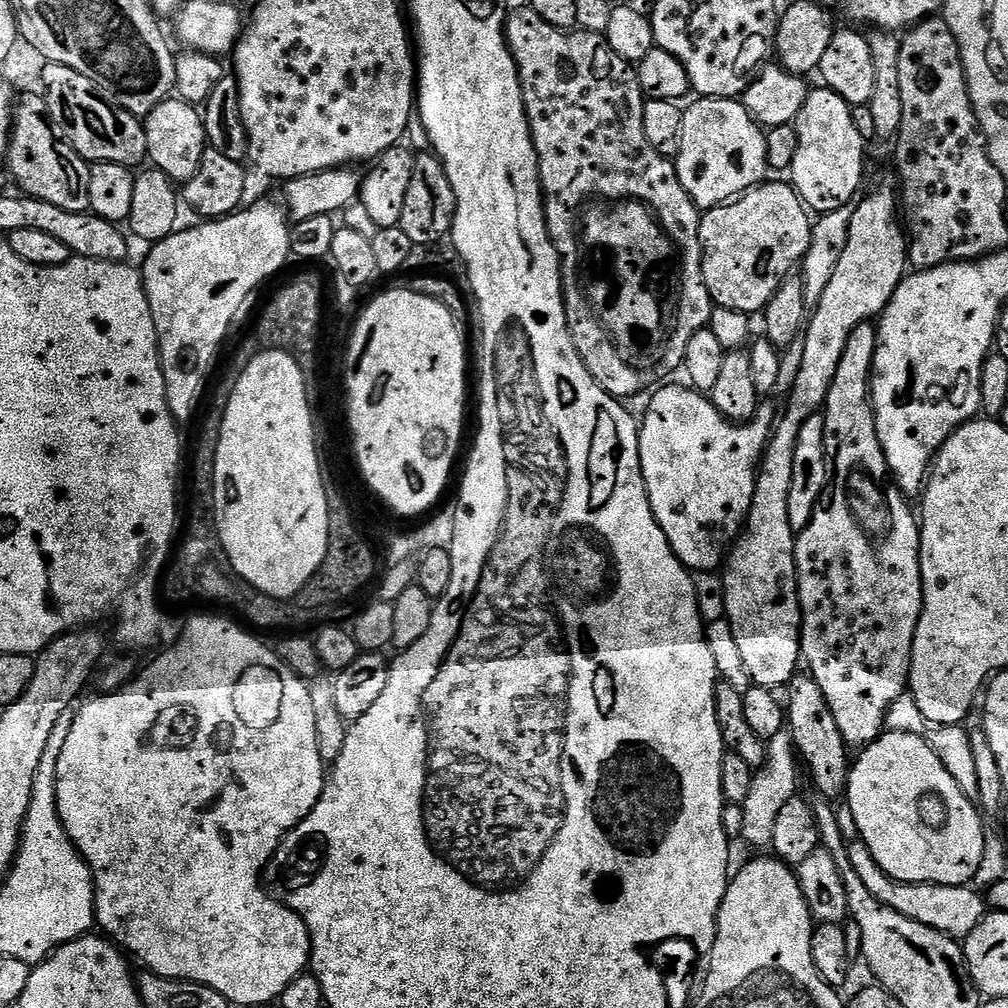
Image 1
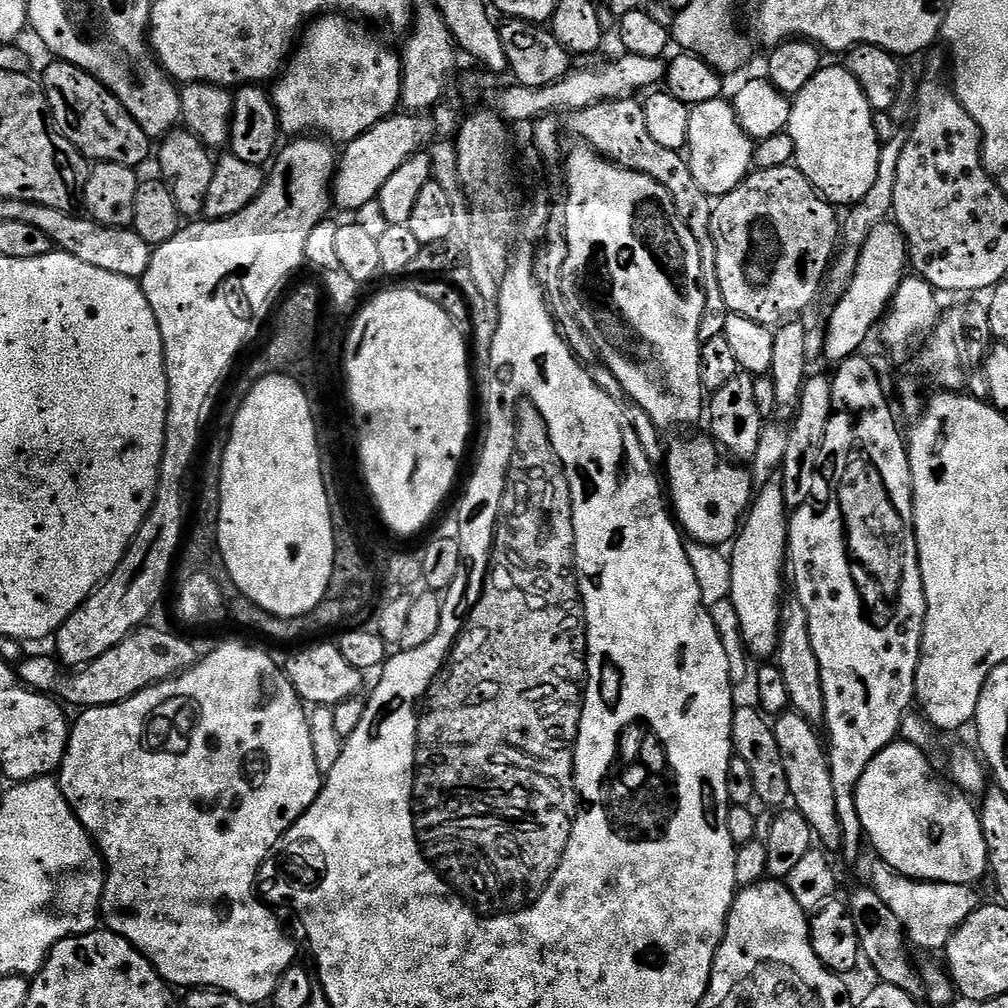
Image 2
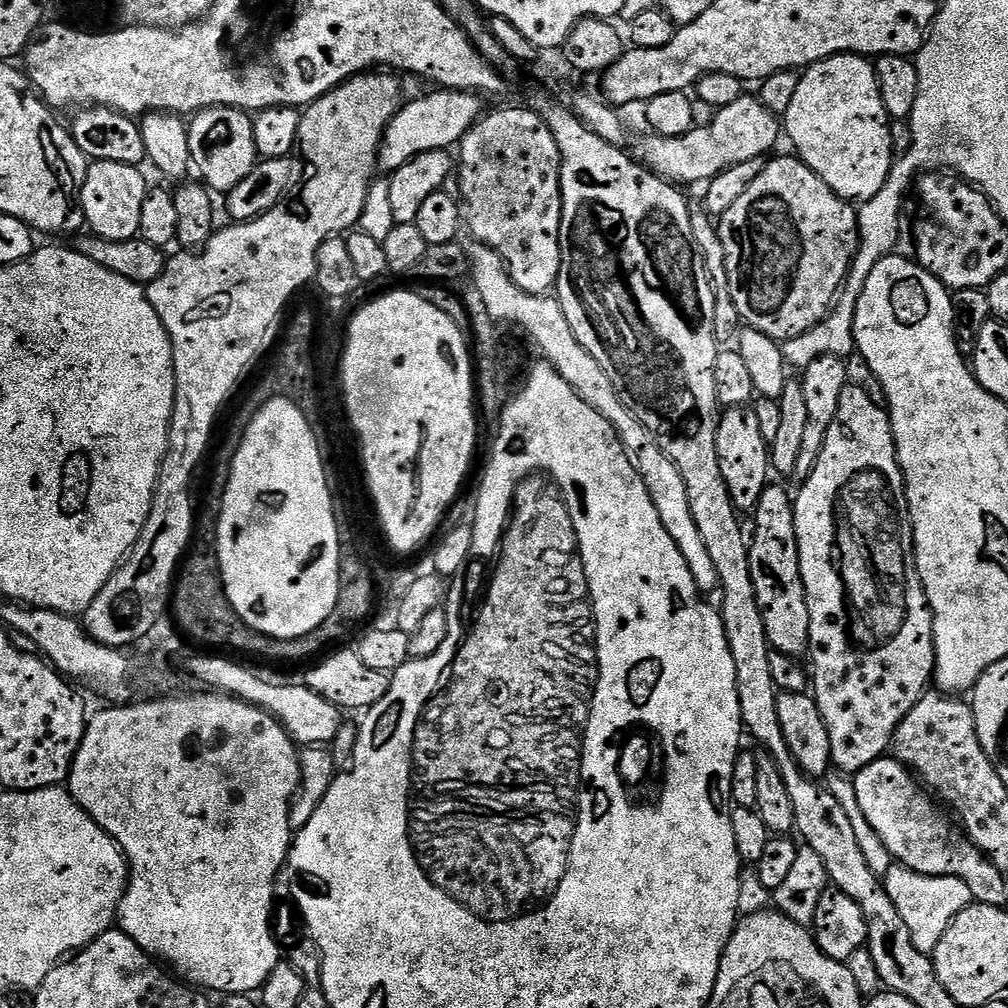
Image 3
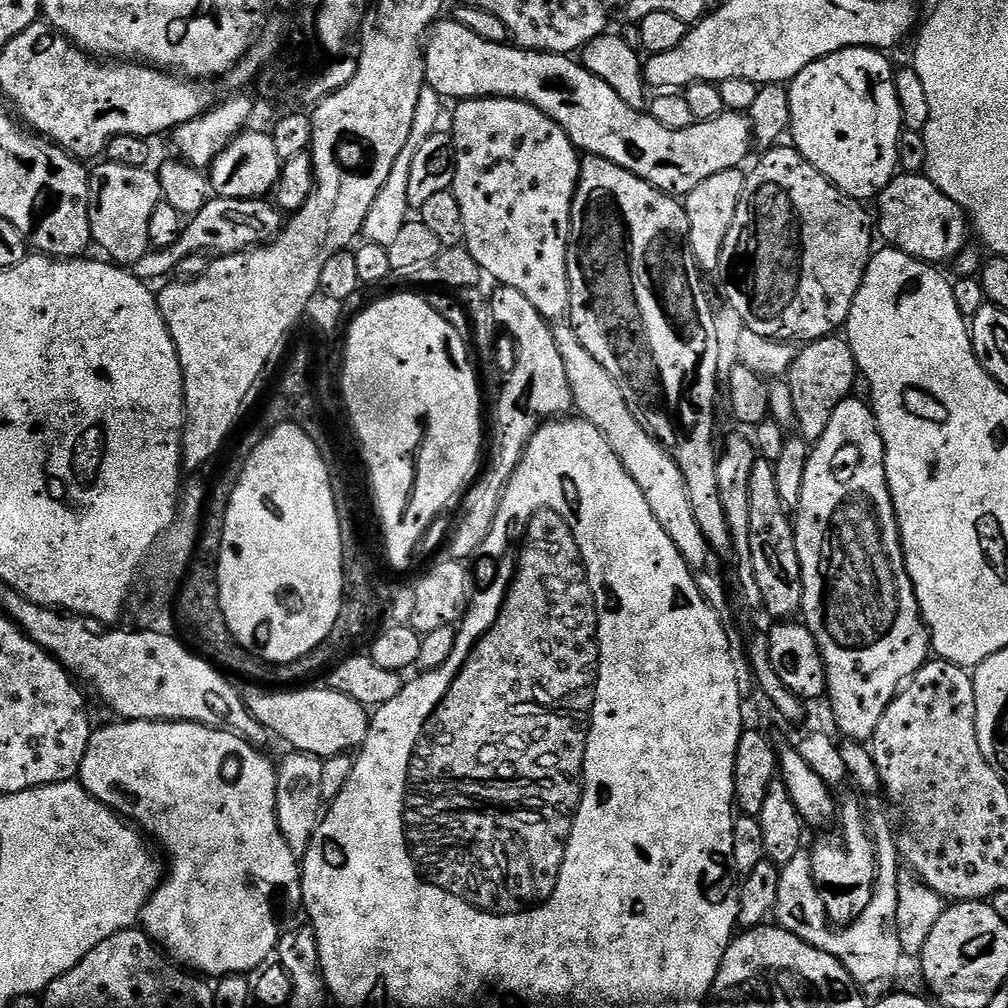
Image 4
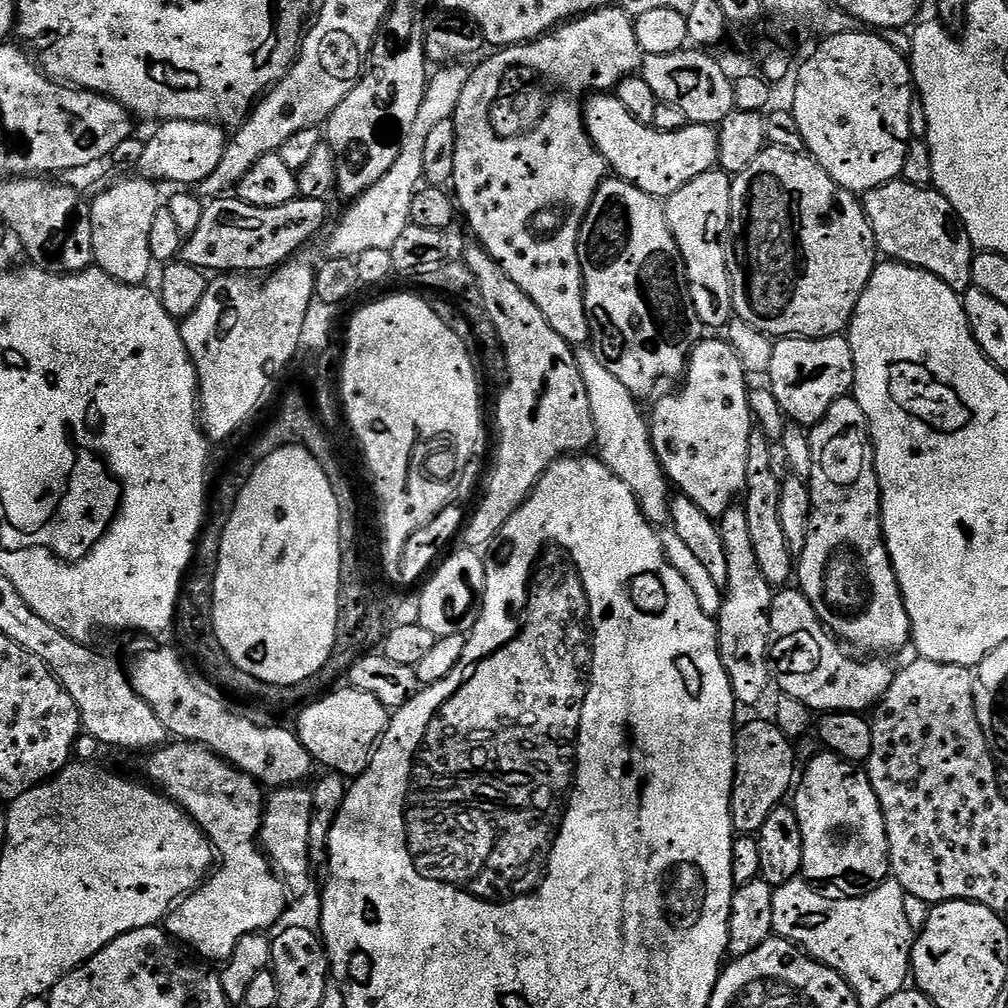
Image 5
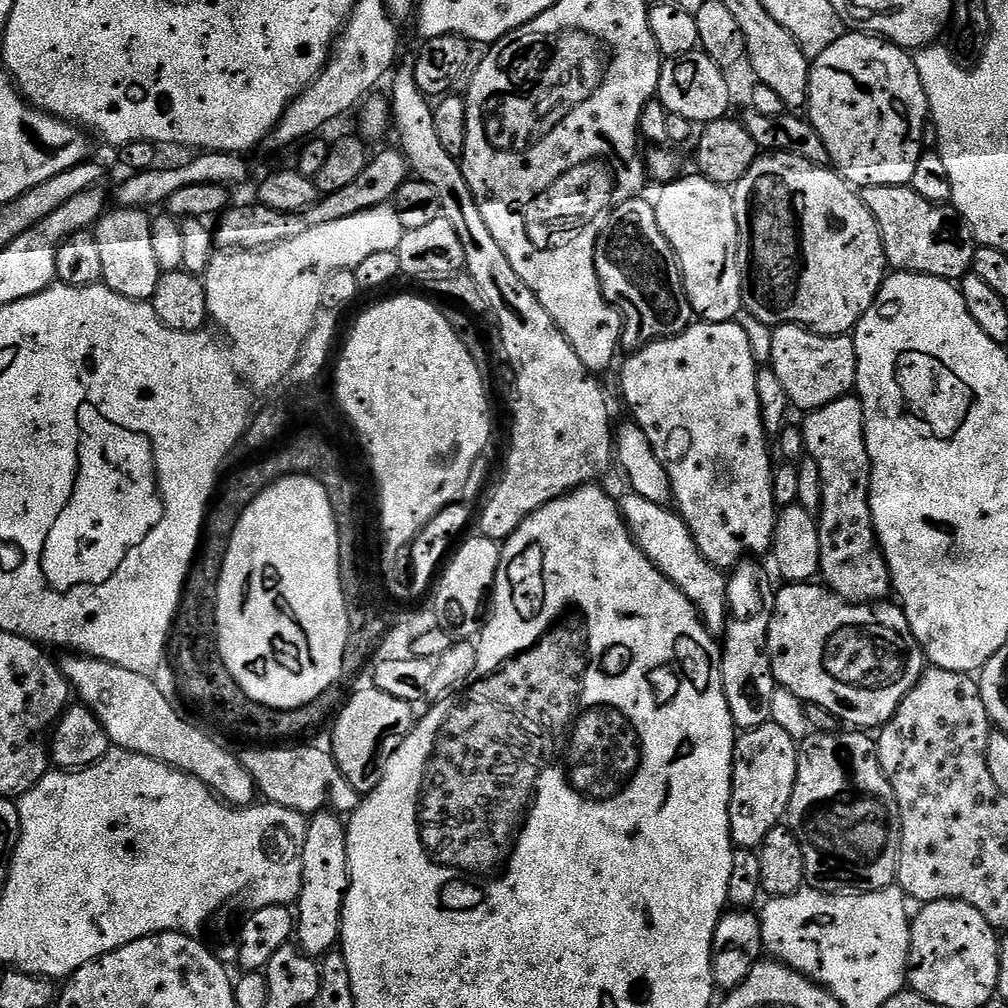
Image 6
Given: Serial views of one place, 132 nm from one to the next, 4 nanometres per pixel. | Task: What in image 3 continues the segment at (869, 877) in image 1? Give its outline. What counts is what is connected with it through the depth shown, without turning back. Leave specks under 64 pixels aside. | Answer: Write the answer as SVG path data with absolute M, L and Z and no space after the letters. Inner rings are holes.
M899 862L893 863L889 872L882 877L882 883L886 894L890 894L890 902L894 902L898 909L902 922L906 922L914 947L927 956L936 951L938 942L942 942L942 934L950 930L954 918L958 918L958 914L962 914L962 910L974 902L970 886L966 886L962 878L918 874Z

